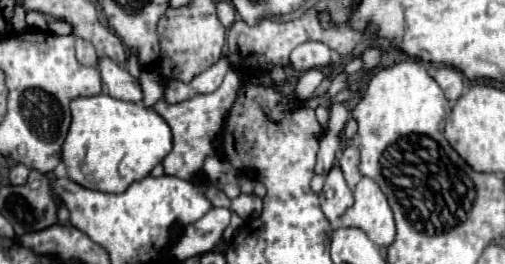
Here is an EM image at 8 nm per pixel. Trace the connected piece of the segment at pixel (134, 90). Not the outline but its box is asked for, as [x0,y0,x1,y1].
[100,59,142,103]

